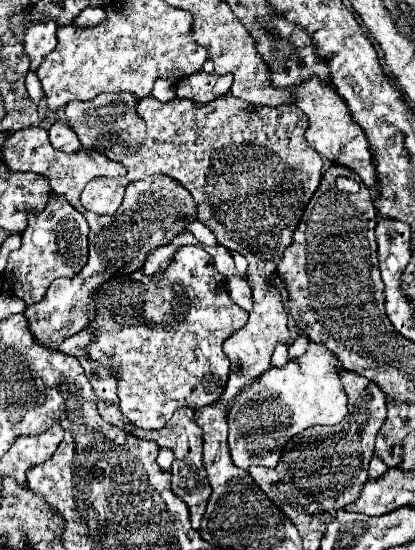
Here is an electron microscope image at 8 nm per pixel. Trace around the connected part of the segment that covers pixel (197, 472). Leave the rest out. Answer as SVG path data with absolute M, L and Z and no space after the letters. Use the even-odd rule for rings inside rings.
M191 408L177 410L177 412L173 414L171 422L165 424L165 428L161 428L161 430L139 430L139 428L137 428L137 432L133 432L133 436L145 438L145 440L153 440L153 442L157 442L161 448L169 448L169 450L175 454L171 486L173 486L173 492L189 506L191 524L193 524L195 530L199 530L199 528L201 528L201 518L203 518L203 514L205 514L207 500L209 500L209 496L211 496L211 486L209 486L209 480L207 480L205 466L203 466L203 462L201 462L203 436L201 436L201 428L199 428L197 422L195 422L195 410L191 410Z

